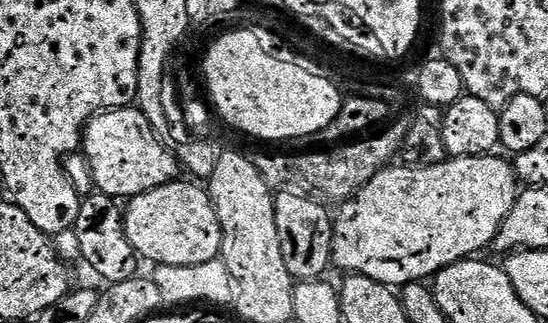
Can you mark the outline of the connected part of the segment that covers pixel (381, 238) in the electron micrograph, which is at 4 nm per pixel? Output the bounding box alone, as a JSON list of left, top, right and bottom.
[332,155,518,287]

